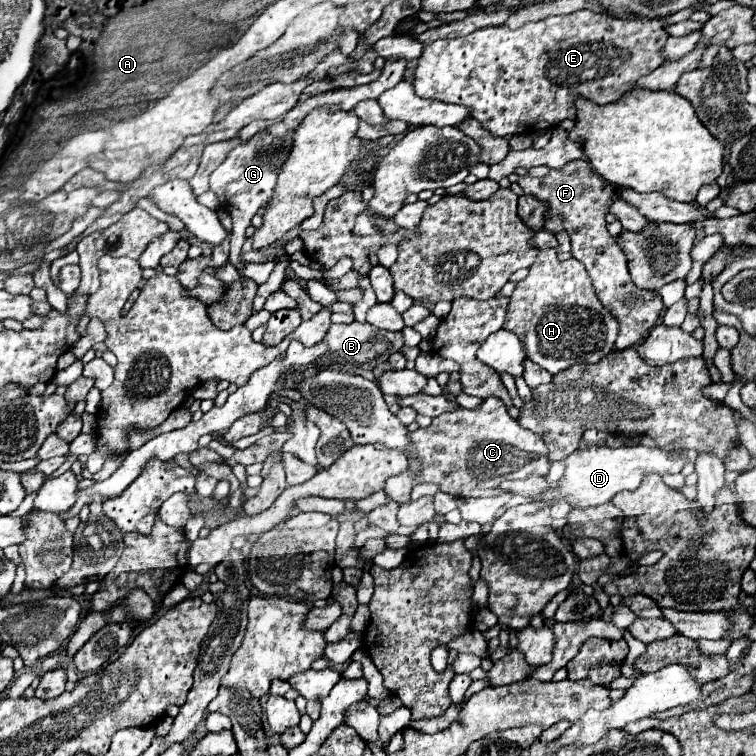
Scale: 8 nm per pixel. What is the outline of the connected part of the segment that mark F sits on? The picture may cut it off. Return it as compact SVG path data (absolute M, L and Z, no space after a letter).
M574 160L562 170L550 170L542 178L524 176L518 180L518 184L522 186L524 194L534 196L548 206L546 218L562 218L564 230L570 234L572 256L586 266L586 272L596 288L596 296L618 318L620 330L616 350L636 346L658 322L662 298L658 292L634 286L626 266L626 256L622 254L616 238L612 238L606 230L604 218L608 214L608 204L614 198L614 188L602 176L598 176L586 160Z

